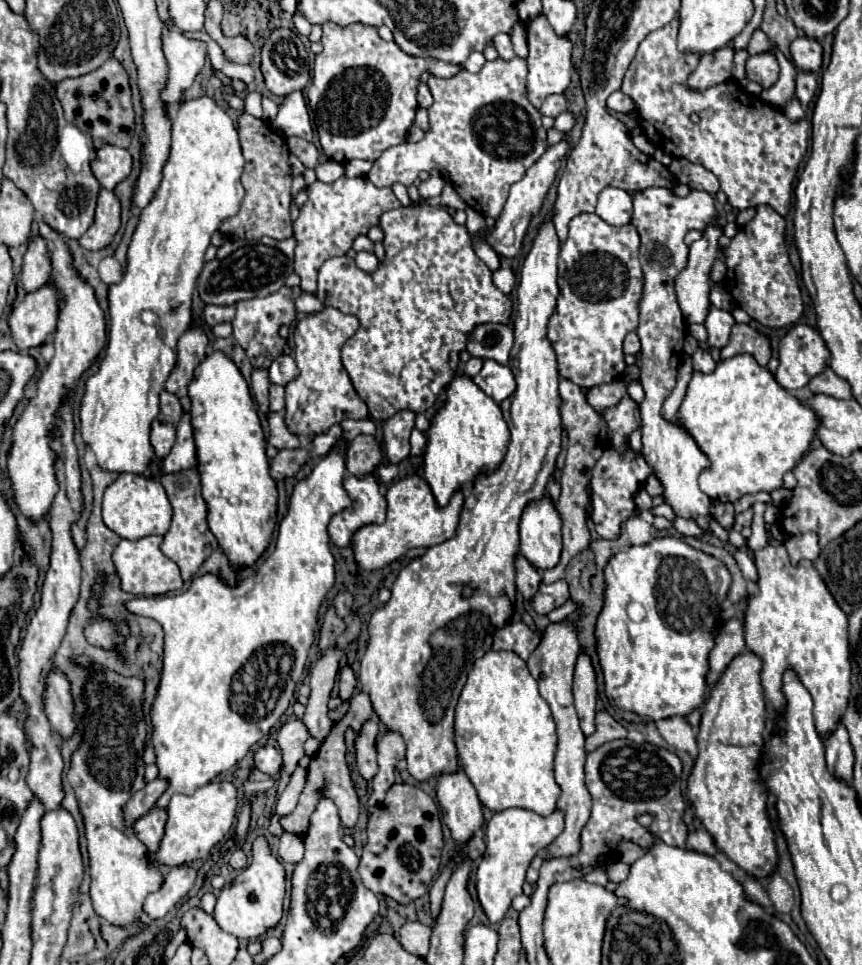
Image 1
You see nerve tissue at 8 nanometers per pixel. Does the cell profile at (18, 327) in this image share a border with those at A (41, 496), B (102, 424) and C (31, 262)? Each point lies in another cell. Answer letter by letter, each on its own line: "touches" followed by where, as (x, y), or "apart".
A: touches (57, 305)
B: apart
C: touches (35, 290)

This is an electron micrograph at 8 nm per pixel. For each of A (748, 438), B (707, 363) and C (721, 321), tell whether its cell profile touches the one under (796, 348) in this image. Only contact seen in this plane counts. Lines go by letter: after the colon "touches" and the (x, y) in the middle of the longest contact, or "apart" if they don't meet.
A: touches (779, 383)
B: apart
C: apart

